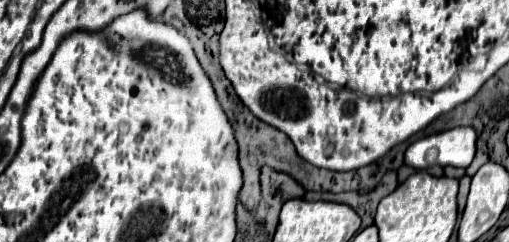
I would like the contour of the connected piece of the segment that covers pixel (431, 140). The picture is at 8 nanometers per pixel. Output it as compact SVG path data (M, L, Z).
M472 127L448 129L414 141L406 149L406 165L414 169L440 167L468 167L476 153L476 133Z

